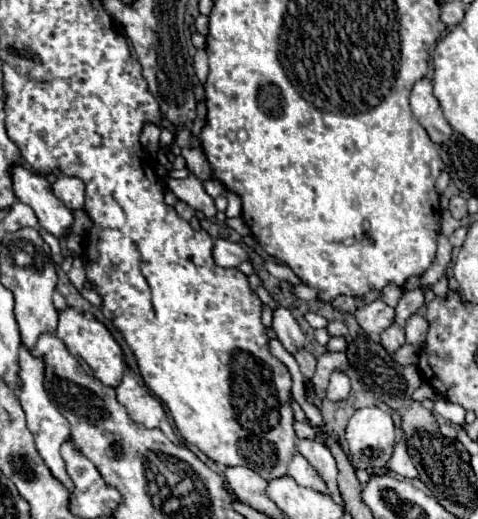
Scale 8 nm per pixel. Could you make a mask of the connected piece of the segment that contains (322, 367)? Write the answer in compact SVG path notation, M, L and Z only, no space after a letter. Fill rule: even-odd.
M325 351L323 355L319 355L319 359L317 359L317 371L315 371L315 377L311 379L317 399L323 399L323 393L325 393L325 387L327 387L327 381L329 381L329 375L335 369L347 369L347 367L351 367L351 365L349 365L349 359L347 359L345 353Z

